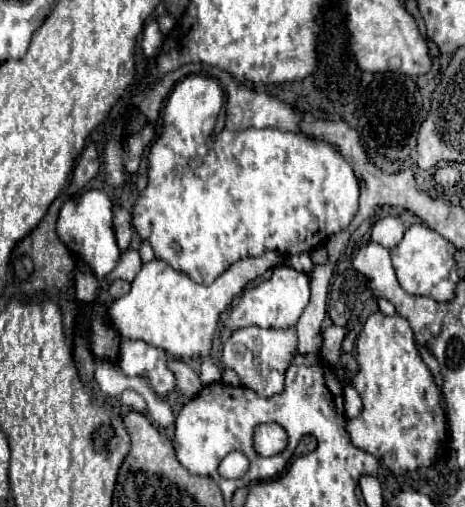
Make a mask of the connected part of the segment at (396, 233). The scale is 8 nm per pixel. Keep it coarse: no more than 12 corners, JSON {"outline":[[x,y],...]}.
{"outline":[[386,216],[372,227],[372,241],[392,249],[404,235],[400,217]]}

